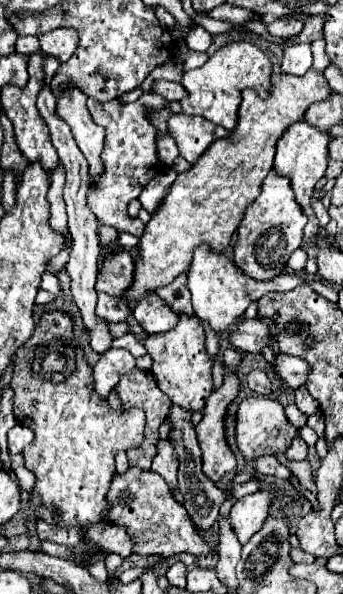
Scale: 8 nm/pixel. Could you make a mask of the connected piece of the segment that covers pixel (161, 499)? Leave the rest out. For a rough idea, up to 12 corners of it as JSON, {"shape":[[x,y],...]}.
{"shape":[[128,468],[110,486],[106,522],[128,528],[134,554],[188,552],[216,568],[162,476]]}

